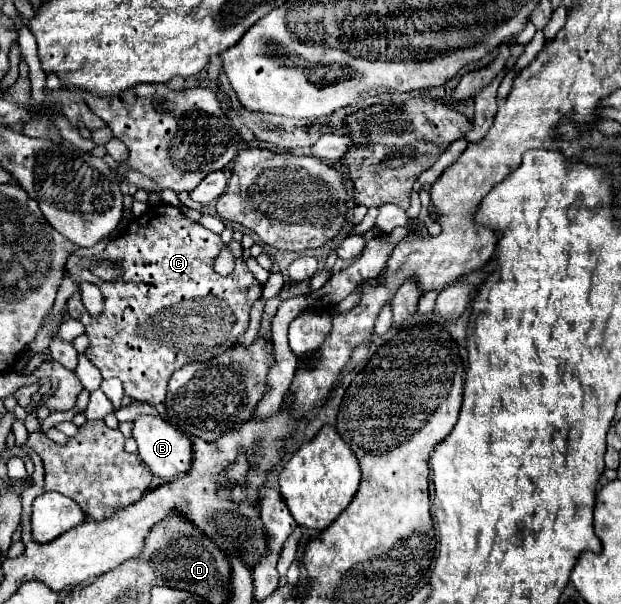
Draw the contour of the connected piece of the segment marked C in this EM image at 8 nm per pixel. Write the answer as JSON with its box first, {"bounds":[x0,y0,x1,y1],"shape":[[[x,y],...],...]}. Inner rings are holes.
{"bounds":[67,204,263,406],"shape":[[[169,204],[149,206],[139,218],[133,218],[125,232],[111,240],[103,250],[101,258],[119,258],[123,262],[123,278],[119,282],[99,282],[105,296],[105,312],[99,318],[89,318],[79,292],[67,302],[67,312],[71,318],[83,322],[89,346],[85,356],[99,368],[103,378],[119,378],[127,396],[151,406],[159,406],[167,396],[167,382],[175,370],[187,362],[207,362],[217,354],[229,350],[237,344],[239,336],[245,334],[249,326],[249,310],[253,302],[261,296],[263,284],[247,270],[241,258],[241,242],[231,242],[235,254],[235,272],[231,276],[219,276],[213,270],[213,262],[225,244],[219,234],[209,232],[197,222],[185,218],[185,214]]]}

